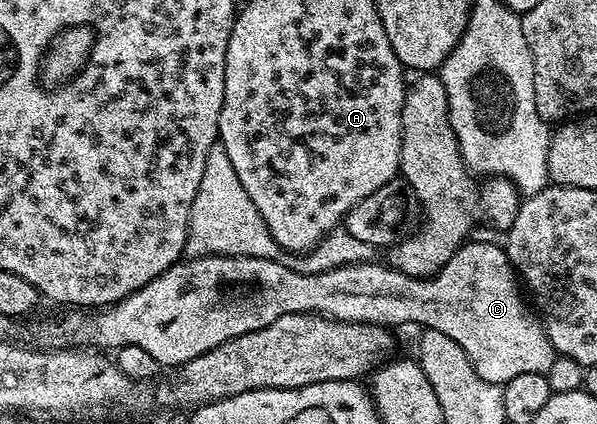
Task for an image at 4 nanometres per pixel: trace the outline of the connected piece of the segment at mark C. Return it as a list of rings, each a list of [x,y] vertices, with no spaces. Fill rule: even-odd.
[[[467,241],[432,278],[408,276],[389,264],[381,266],[378,260],[337,266],[319,274],[301,274],[294,270],[293,265],[286,263],[285,266],[278,258],[209,254],[207,258],[187,257],[175,262],[163,274],[156,276],[156,280],[144,284],[144,288],[121,298],[112,306],[88,315],[78,308],[78,326],[87,326],[87,341],[99,351],[114,352],[120,346],[139,346],[150,353],[159,367],[177,368],[232,340],[239,333],[256,332],[264,328],[264,324],[272,324],[272,320],[280,320],[280,316],[289,314],[316,314],[341,322],[367,322],[387,328],[410,326],[415,322],[418,328],[452,336],[452,340],[464,348],[476,373],[488,380],[488,384],[503,387],[508,380],[521,376],[523,372],[547,375],[556,357],[552,340],[548,340],[546,329],[542,326],[542,318],[528,302],[526,307],[525,301],[519,275],[508,260],[505,249],[494,242]]]

